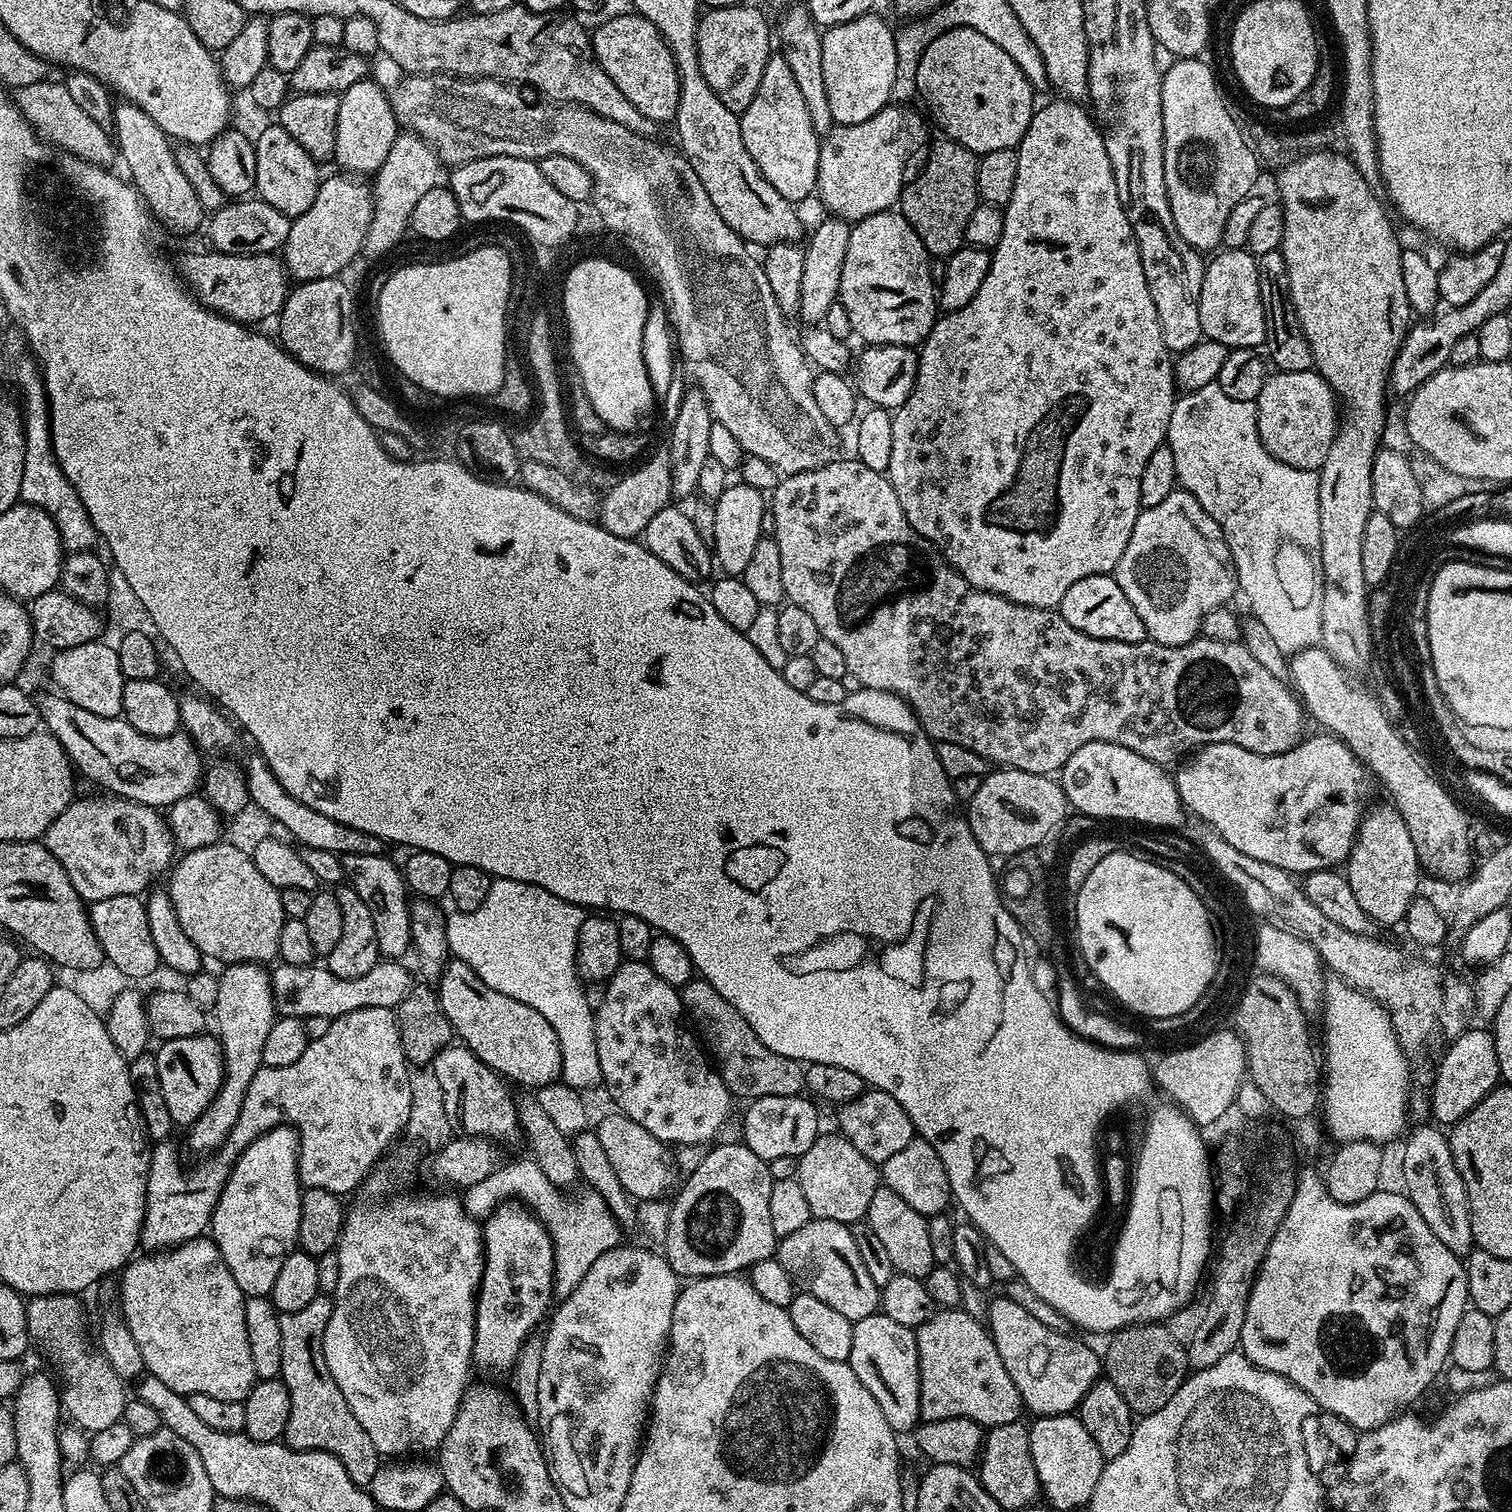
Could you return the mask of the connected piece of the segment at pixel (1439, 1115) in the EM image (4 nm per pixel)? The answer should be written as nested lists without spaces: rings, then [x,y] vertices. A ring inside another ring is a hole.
[[[1475,1026],[1469,1027],[1460,1036],[1451,1041],[1444,1052],[1440,1065],[1436,1068],[1436,1081],[1430,1091],[1430,1116],[1437,1125],[1451,1126],[1464,1117],[1486,1094],[1490,1094],[1501,1083],[1496,1043],[1491,1031]]]

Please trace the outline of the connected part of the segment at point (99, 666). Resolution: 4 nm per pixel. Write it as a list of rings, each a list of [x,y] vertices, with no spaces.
[[[110,643],[79,644],[73,648],[61,648],[55,653],[50,664],[50,680],[57,684],[59,695],[64,696],[74,706],[82,706],[82,710],[90,710],[90,714],[98,714],[102,718],[114,718],[124,711],[122,694],[124,693],[124,675],[122,666],[118,666],[115,647]]]

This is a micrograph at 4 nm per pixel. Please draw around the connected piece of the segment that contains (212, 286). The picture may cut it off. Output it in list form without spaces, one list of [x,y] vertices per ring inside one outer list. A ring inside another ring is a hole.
[[[215,250],[208,252],[188,252],[178,260],[178,271],[193,296],[200,303],[205,304],[212,312],[219,312],[221,316],[229,316],[240,324],[249,326],[259,325],[259,320],[279,317],[284,309],[284,303],[290,291],[290,277],[283,259],[279,255],[266,254],[226,254]]]

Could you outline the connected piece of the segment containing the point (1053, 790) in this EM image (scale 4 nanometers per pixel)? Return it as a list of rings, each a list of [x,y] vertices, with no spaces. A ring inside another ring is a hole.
[[[1001,767],[981,779],[978,794],[967,801],[966,808],[968,825],[980,847],[993,857],[1009,858],[1018,852],[1039,849],[1039,844],[1059,826],[1066,801],[1063,788],[1052,776]]]

